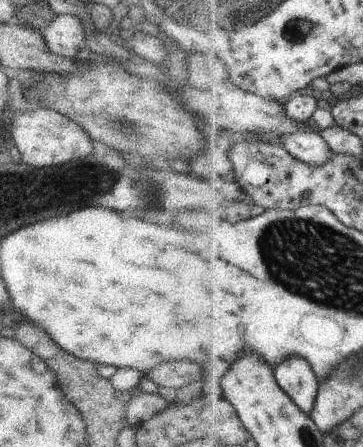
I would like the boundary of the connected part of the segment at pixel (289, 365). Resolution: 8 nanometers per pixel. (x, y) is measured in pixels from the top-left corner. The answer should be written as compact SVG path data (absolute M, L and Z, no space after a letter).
M292 358L284 362L282 368L278 368L276 378L280 386L292 396L292 400L302 408L302 412L312 416L321 387L321 380L318 380L312 366L302 358Z

